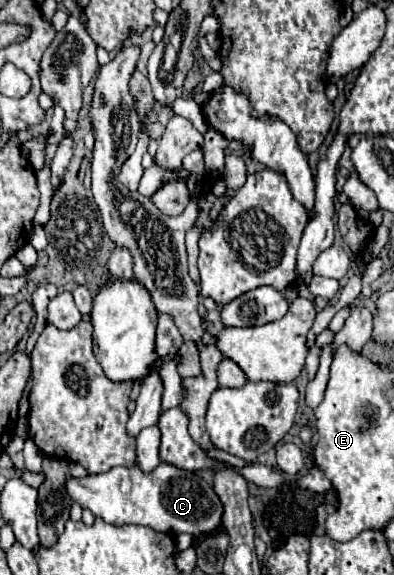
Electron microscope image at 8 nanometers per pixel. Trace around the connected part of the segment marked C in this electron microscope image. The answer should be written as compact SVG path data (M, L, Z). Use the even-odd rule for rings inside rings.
M161 462L151 472L143 472L135 464L131 468L117 466L87 478L71 478L71 482L67 482L67 492L81 508L91 510L95 516L115 526L141 524L163 534L191 534L193 538L201 538L221 528L223 504L213 486L199 474L167 462Z

